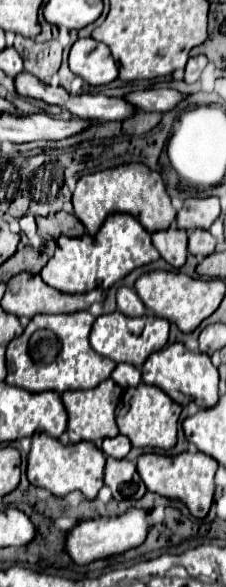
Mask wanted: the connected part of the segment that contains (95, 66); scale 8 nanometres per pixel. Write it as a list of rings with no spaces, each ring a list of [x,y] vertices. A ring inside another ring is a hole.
[[[77,39],[69,53],[69,67],[89,85],[105,85],[117,79],[117,65],[107,45],[95,39]]]

